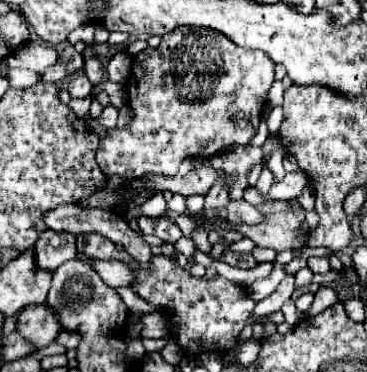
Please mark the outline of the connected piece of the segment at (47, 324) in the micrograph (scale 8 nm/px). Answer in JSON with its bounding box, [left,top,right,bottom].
[16,306,60,350]

